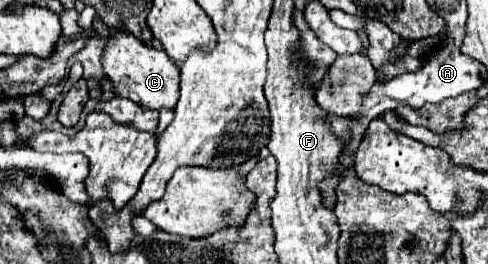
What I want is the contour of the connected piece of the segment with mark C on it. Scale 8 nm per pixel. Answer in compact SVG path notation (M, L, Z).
M116 31L108 39L102 55L102 69L112 81L112 91L116 97L126 97L148 109L174 109L178 101L180 69L168 59L164 51L158 51L152 45L144 45L128 31Z

